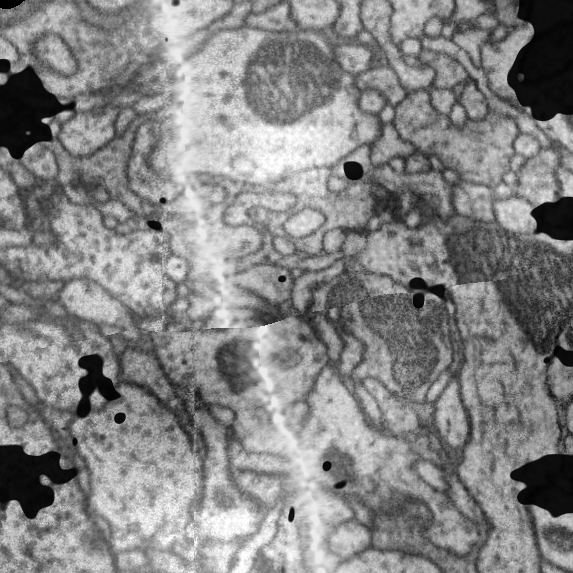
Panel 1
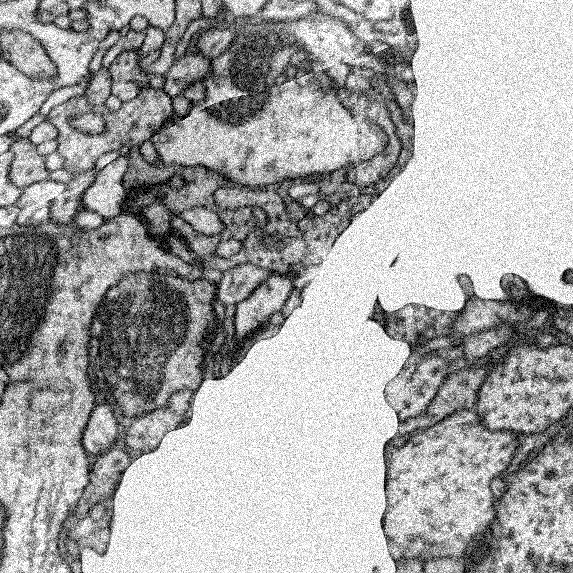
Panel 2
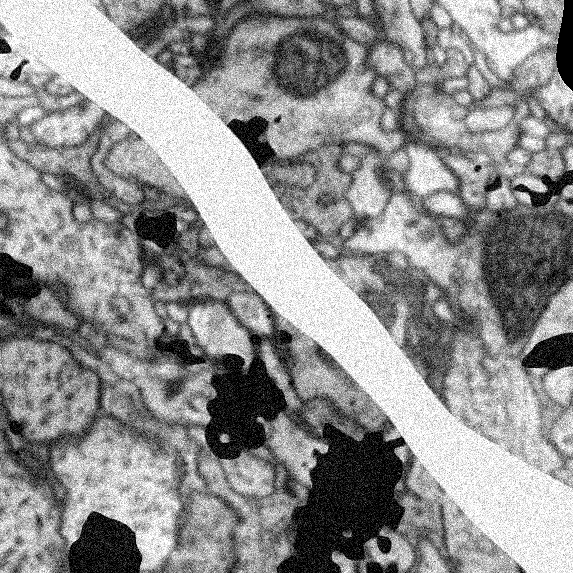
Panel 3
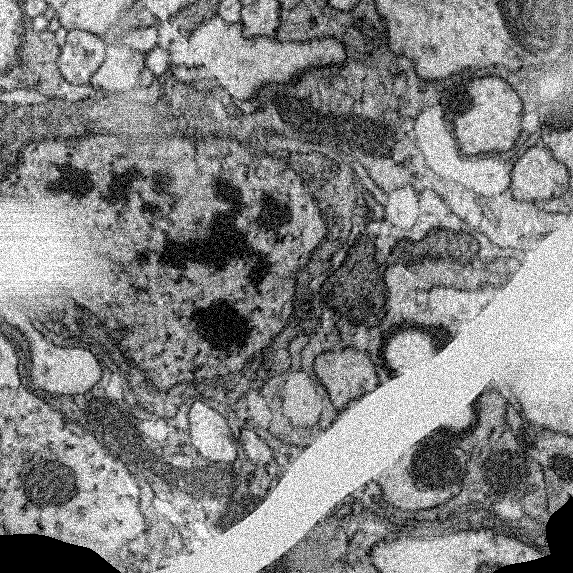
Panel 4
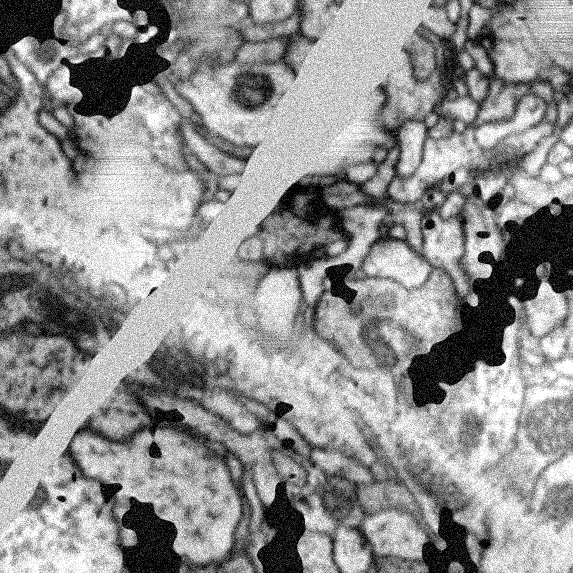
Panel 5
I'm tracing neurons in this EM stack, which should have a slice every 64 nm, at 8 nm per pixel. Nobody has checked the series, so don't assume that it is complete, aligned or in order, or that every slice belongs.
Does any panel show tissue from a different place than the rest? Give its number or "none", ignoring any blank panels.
4

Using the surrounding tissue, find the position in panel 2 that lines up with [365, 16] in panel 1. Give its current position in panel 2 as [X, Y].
[196, 2]

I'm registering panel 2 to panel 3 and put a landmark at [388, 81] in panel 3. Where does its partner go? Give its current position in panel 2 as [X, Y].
[194, 89]

